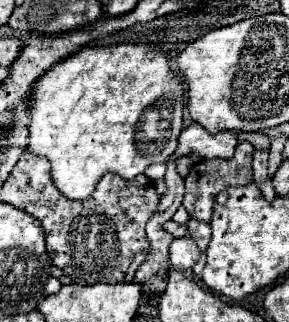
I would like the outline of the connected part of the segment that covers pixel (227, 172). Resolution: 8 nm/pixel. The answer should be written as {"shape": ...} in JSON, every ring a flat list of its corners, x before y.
{"shape":[[242,142,236,146,236,154,230,160,204,160,192,166,190,174,186,176,186,194,184,194,184,208,188,210,190,218,210,222,214,198,228,186,244,186,252,182,252,154,254,146,250,142]]}

